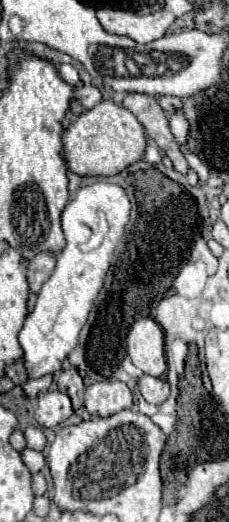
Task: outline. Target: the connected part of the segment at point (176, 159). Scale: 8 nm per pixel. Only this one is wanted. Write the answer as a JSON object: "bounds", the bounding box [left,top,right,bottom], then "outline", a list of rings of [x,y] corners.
{"bounds":[122,93,188,175],"outline":[[[128,93],[122,101],[122,107],[132,111],[136,119],[140,119],[142,127],[146,129],[146,135],[156,141],[156,145],[170,157],[174,169],[182,175],[188,173],[188,161],[180,153],[170,127],[168,127],[168,117],[164,109],[156,103],[152,95],[140,95],[140,93]]]}

